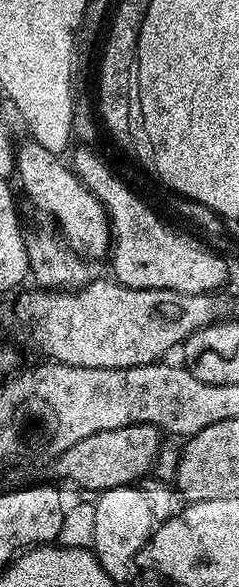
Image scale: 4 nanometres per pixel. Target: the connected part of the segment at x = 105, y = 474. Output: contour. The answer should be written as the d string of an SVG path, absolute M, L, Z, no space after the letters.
M136 423L130 427L91 433L91 437L83 437L83 441L71 445L71 449L52 460L51 467L59 478L70 479L71 482L78 483L83 490L93 493L136 484L154 470L163 448L161 438L162 432L152 423Z

